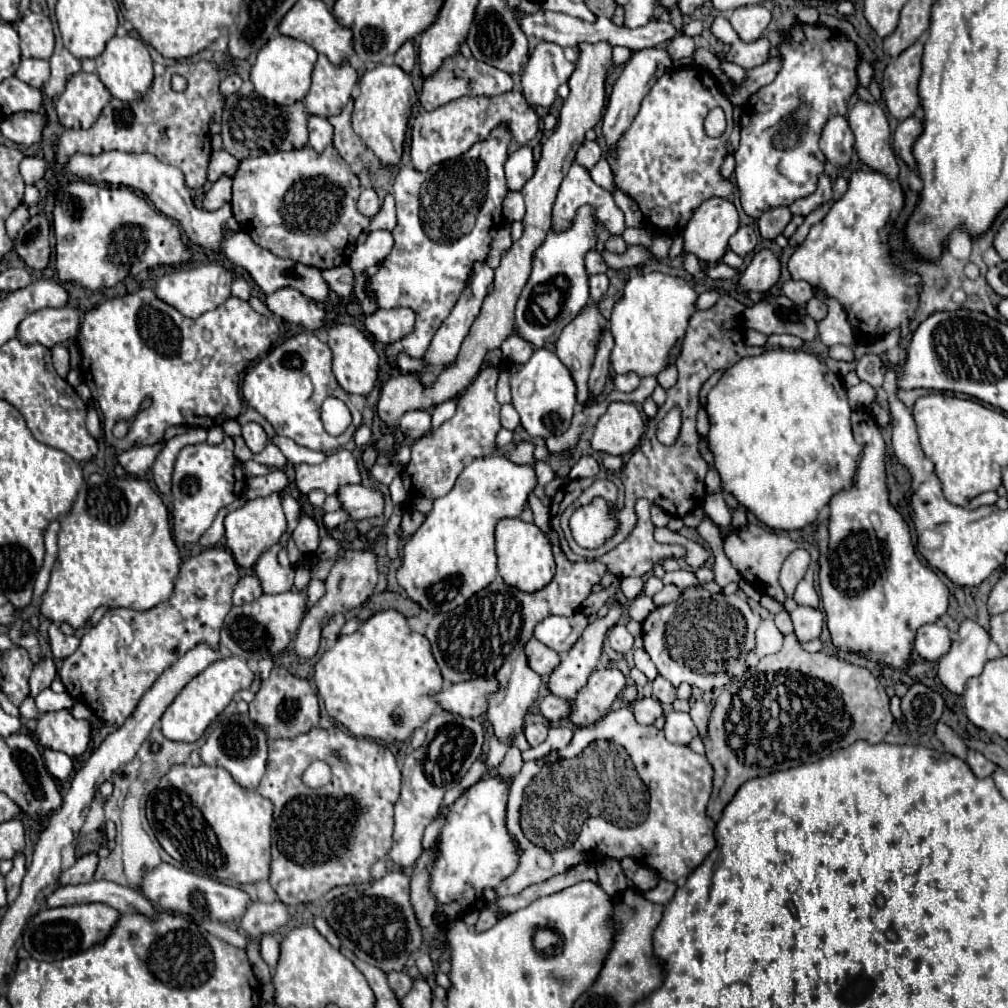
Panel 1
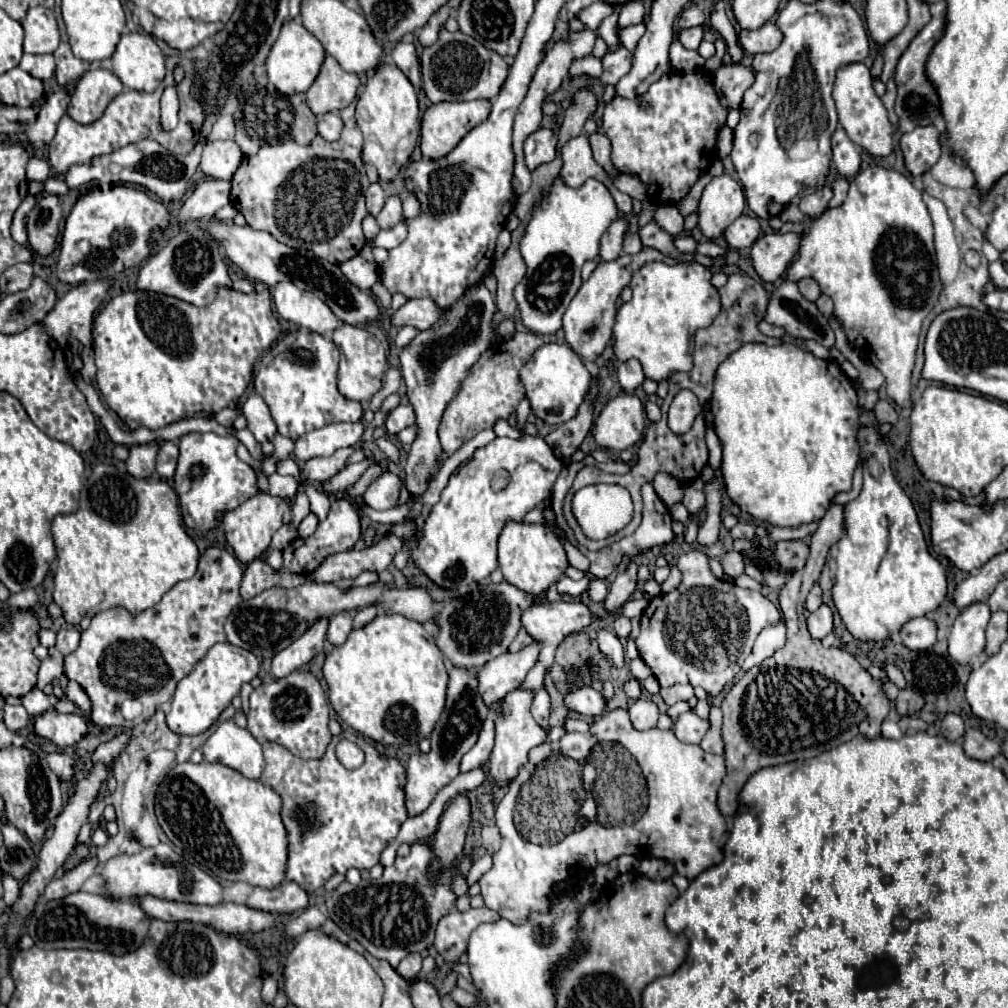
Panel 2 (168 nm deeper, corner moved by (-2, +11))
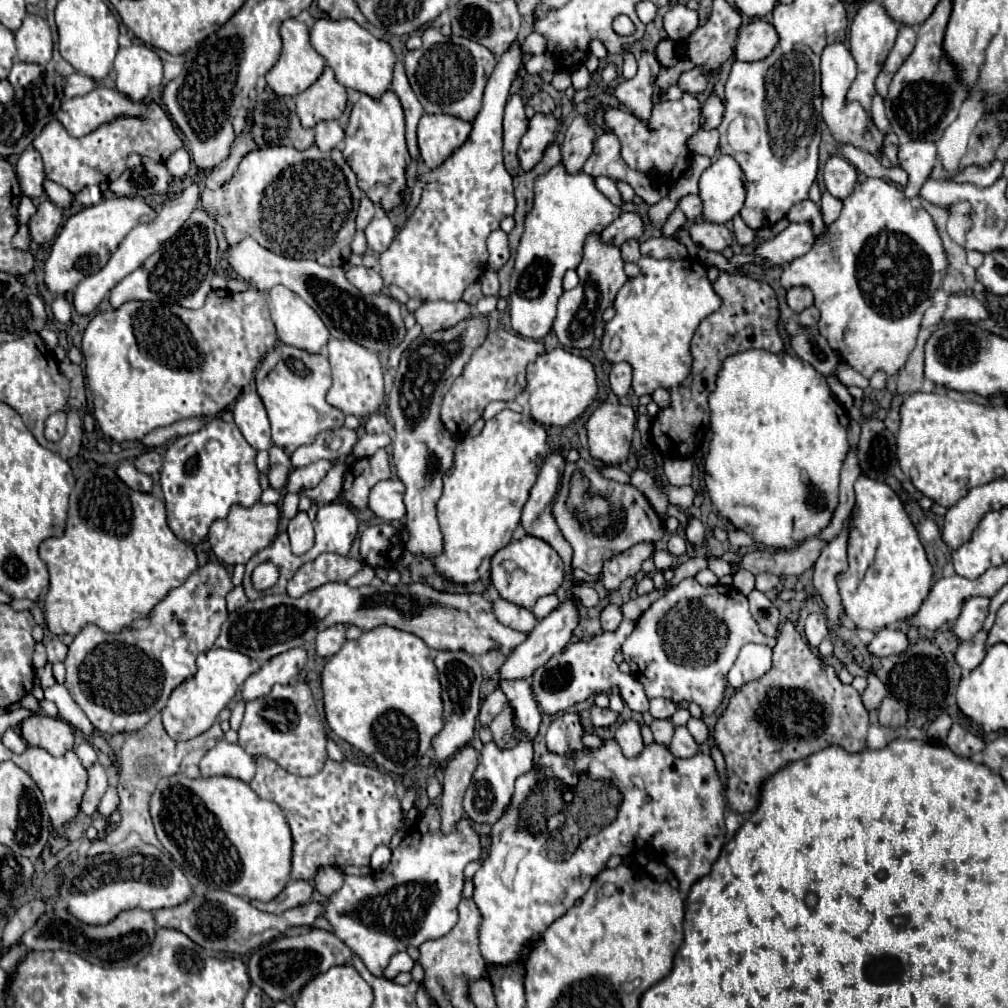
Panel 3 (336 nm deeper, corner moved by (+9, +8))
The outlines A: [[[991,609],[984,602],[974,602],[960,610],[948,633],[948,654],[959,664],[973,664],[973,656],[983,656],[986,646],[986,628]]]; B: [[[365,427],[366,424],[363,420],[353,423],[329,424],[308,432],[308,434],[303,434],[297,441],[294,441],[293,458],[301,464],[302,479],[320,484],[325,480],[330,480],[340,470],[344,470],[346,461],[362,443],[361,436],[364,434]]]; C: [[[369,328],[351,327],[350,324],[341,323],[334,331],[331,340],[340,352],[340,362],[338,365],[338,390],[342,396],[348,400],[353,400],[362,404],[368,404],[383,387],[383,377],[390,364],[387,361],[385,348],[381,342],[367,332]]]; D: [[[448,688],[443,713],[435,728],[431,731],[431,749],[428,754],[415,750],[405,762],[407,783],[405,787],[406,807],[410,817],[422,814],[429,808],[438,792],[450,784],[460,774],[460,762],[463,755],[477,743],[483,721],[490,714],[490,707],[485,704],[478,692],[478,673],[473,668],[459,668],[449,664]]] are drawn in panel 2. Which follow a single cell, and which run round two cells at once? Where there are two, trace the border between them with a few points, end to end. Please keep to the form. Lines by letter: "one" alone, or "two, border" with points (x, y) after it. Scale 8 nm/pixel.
A: one
B: two, border (356, 448), (353, 446), (340, 447), (329, 455), (311, 457), (301, 464)
C: one
D: one

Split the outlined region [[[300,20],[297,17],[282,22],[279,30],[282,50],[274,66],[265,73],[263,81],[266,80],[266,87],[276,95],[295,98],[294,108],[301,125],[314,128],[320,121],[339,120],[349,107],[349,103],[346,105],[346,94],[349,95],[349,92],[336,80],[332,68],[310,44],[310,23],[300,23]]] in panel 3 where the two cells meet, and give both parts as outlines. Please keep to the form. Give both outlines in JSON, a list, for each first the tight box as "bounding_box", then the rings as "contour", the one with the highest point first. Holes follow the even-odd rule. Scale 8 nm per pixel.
[{"bounding_box":[263,17,325,98],"contour":[[[300,17],[287,19],[287,21],[282,22],[279,30],[280,38],[282,41],[282,50],[274,66],[270,68],[268,72],[265,73],[263,81],[266,80],[266,87],[272,92],[279,96],[291,96],[295,98],[302,91],[306,91],[310,85],[316,82],[316,79],[322,74],[322,70],[325,67],[325,59],[320,56],[320,54],[312,47],[309,39],[309,26],[310,23],[300,23]]]},{"bounding_box":[293,64,347,128],"contour":[[[325,64],[320,77],[306,91],[295,97],[293,103],[301,125],[314,128],[320,121],[339,120],[346,105],[347,88],[336,80],[332,68]]]}]

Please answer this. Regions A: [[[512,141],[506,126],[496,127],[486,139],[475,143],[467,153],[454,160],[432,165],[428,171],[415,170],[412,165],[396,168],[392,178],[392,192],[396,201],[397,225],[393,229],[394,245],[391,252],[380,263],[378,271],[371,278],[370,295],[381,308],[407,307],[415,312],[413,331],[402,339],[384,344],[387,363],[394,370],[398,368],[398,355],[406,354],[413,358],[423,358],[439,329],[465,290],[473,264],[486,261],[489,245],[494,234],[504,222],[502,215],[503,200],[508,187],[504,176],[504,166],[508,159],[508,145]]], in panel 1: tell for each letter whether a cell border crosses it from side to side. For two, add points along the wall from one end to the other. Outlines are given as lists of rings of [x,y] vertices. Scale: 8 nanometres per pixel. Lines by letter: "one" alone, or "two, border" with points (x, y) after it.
A: one

